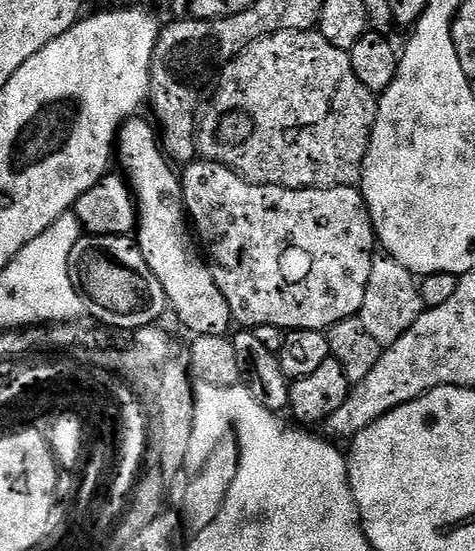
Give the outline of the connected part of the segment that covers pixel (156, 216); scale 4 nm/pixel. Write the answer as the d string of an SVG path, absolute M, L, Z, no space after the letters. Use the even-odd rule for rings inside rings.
M141 118L127 120L117 132L115 144L116 158L121 158L120 170L127 176L137 200L135 238L143 257L147 257L147 265L151 265L155 277L159 277L163 285L168 306L178 311L178 321L193 331L194 336L228 336L229 327L234 326L233 314L227 305L227 297L223 297L219 285L215 285L209 264L195 242L191 220L185 209L181 176L165 154L158 128Z

